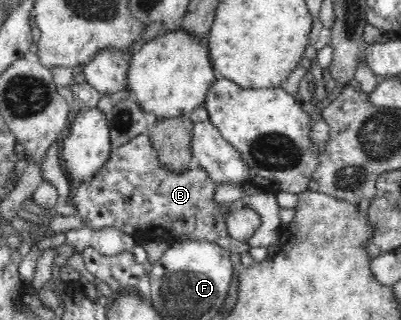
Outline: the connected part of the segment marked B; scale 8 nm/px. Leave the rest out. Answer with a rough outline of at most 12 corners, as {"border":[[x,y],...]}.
{"border":[[147,133],[114,147],[72,204],[85,227],[249,252],[201,166]]}

